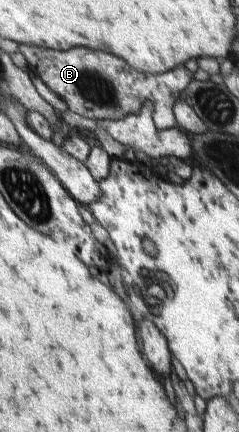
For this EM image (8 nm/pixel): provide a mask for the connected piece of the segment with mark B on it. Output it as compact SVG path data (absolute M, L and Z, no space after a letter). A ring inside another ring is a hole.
M19 45L18 51L27 59L30 72L39 75L50 90L66 102L69 110L95 121L114 121L139 114L147 103L151 103L154 122L159 128L177 127L175 106L193 80L193 74L185 66L152 75L135 70L126 59L85 47L60 51Z

